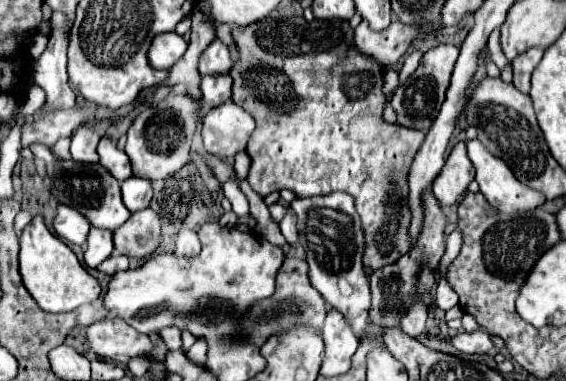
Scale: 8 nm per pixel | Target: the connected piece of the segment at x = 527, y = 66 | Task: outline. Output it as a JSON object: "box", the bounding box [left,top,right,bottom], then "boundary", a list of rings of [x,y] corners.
{"box":[512,47,544,93],"boundary":[[[532,47],[528,51],[524,51],[520,57],[514,59],[512,67],[514,67],[514,85],[522,91],[522,93],[530,93],[530,79],[532,79],[532,71],[536,69],[536,65],[540,63],[544,55],[542,47]]]}

